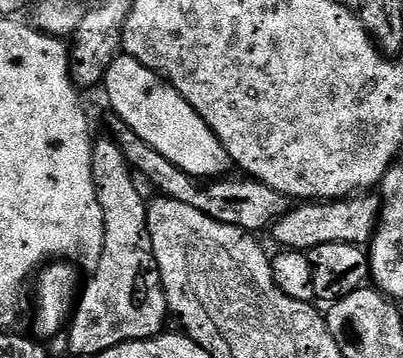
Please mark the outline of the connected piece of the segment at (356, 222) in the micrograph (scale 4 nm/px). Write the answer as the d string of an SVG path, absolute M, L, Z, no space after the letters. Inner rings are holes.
M354 195L339 201L307 201L290 207L271 227L271 234L282 250L308 251L323 243L368 246L381 218L381 199L377 195Z

